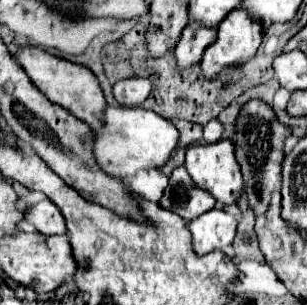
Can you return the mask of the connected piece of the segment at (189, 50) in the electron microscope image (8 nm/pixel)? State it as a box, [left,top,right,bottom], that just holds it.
[175,23,215,67]

